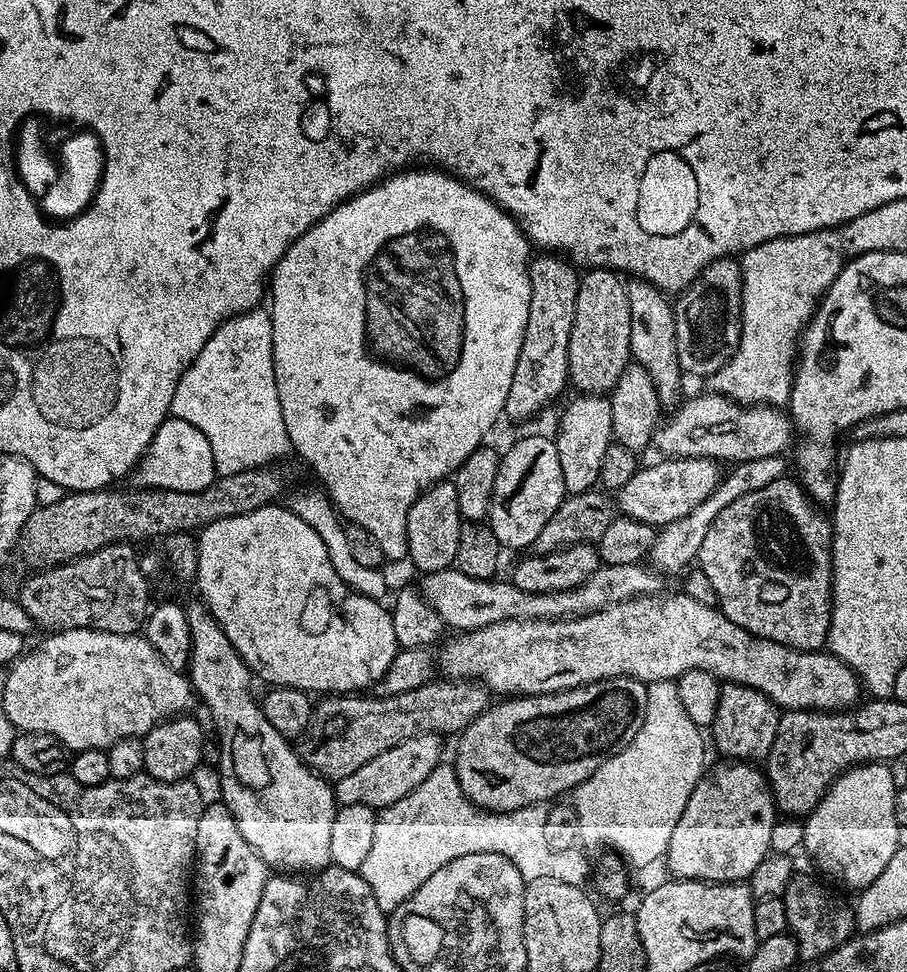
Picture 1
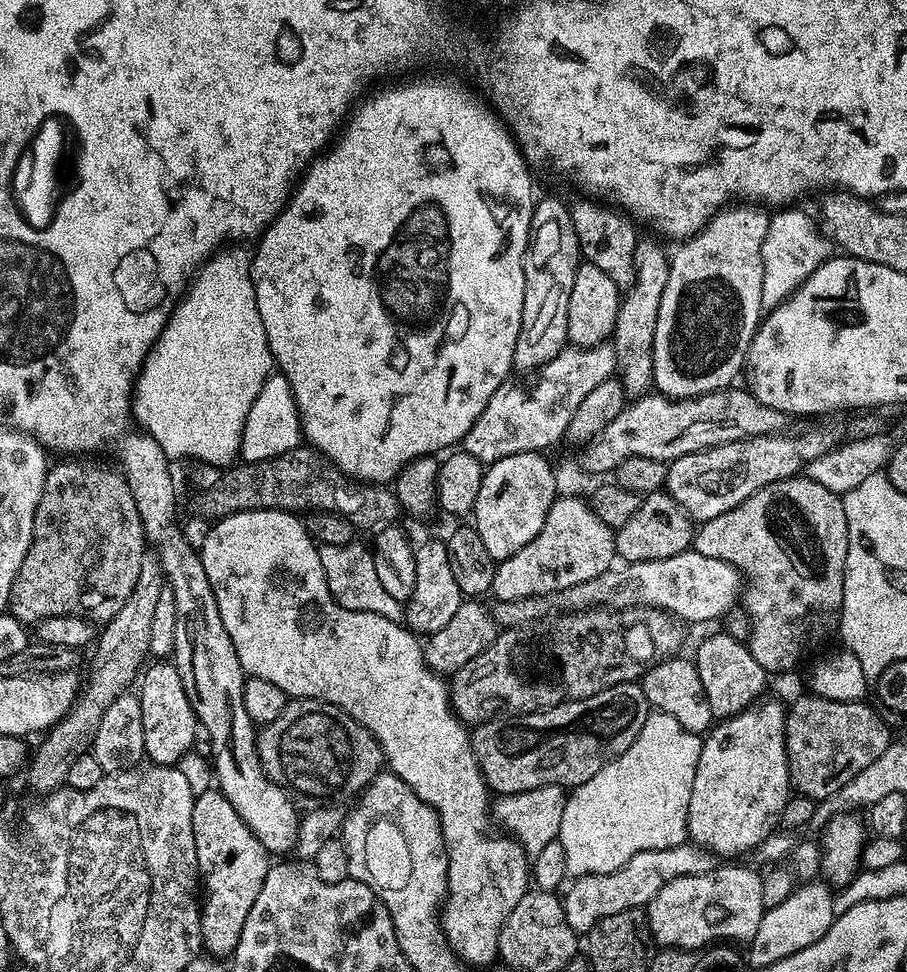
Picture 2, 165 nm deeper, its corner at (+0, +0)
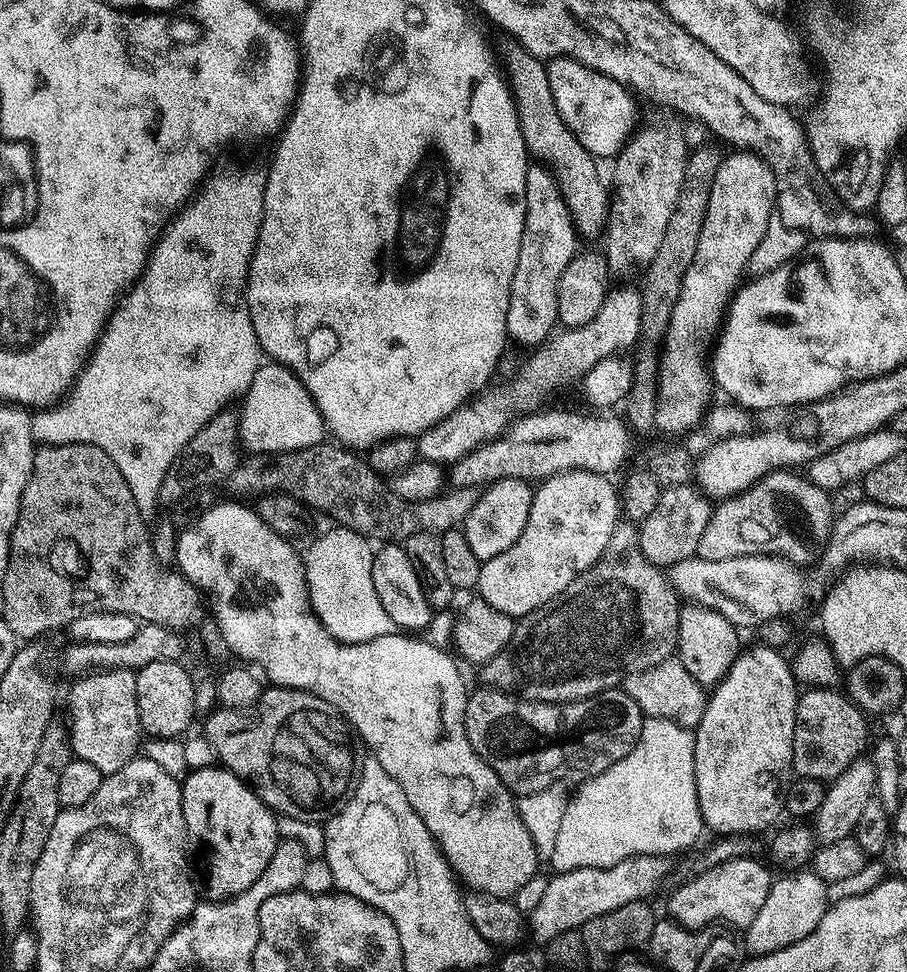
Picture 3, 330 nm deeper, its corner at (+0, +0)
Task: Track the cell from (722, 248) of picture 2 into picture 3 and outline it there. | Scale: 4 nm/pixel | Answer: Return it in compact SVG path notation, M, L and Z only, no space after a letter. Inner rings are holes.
M732 150L724 157L724 161L718 166L718 170L714 174L714 190L710 190L710 206L706 206L706 222L702 222L702 234L698 237L698 254L694 254L694 262L690 262L690 270L686 270L686 278L682 278L682 294L678 294L678 302L674 306L674 314L670 314L670 322L668 330L664 333L662 347L664 347L664 357L661 355L658 360L658 399L656 402L656 428L664 432L688 432L692 427L699 425L704 419L705 412L710 407L710 401L713 399L714 382L710 377L710 368L706 361L710 356L710 349L713 347L714 339L717 337L724 317L728 311L729 304L732 303L733 296L736 295L741 287L742 281L748 272L748 263L750 262L750 254L754 254L758 242L762 242L762 238L766 234L768 224L774 219L774 209L776 206L776 179L770 170L770 166L762 157L757 156L754 152L747 150Z

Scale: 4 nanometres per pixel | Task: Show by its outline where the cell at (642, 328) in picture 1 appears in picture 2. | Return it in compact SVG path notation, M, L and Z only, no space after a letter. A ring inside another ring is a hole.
M592 198L580 199L584 200L571 201L568 213L574 222L574 234L578 234L581 257L603 270L620 289L631 288L636 277L637 225L623 211L607 203Z

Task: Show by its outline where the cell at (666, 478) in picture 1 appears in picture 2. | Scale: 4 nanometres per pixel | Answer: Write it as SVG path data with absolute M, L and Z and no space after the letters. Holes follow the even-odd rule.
M835 419L805 423L808 425L797 436L751 436L745 440L735 440L713 448L682 454L668 464L664 488L693 521L703 522L718 518L718 514L734 510L734 506L746 502L750 494L762 490L766 485L785 480L807 469L808 464L814 462L814 458L822 458L822 454L841 443L840 428L832 420Z

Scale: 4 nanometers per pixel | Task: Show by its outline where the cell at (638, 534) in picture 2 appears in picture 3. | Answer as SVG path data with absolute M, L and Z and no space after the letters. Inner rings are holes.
M692 484L674 486L661 491L658 506L654 506L650 518L639 521L640 545L652 564L668 570L672 565L696 556L698 542L702 542L708 523L712 518L714 504L709 497Z

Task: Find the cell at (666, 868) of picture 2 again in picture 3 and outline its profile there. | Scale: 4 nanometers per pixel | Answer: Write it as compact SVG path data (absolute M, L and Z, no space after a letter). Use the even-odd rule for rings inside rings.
M631 856L609 868L556 872L548 880L542 902L526 916L527 931L528 928L532 931L537 945L546 946L558 938L560 932L575 932L590 922L590 918L598 918L598 914L618 910L618 906L626 906L626 902L644 900L667 874L668 864L669 861L663 856Z

